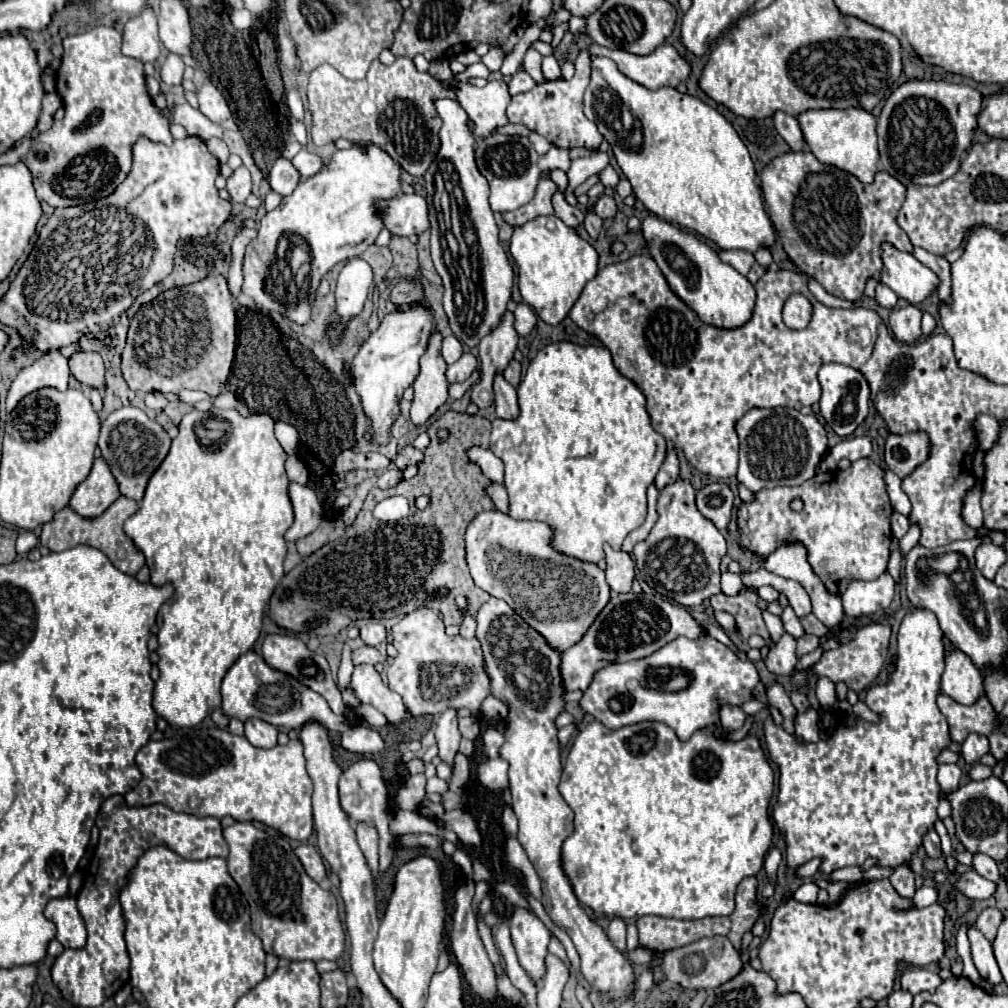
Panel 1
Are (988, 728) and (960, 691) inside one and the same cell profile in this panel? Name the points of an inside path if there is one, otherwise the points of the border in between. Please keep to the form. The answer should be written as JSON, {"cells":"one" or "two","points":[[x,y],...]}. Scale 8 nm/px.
{"cells":"two","points":[[941,691],[944,691],[944,694],[954,699],[955,703],[967,706],[976,702],[984,691]]}

